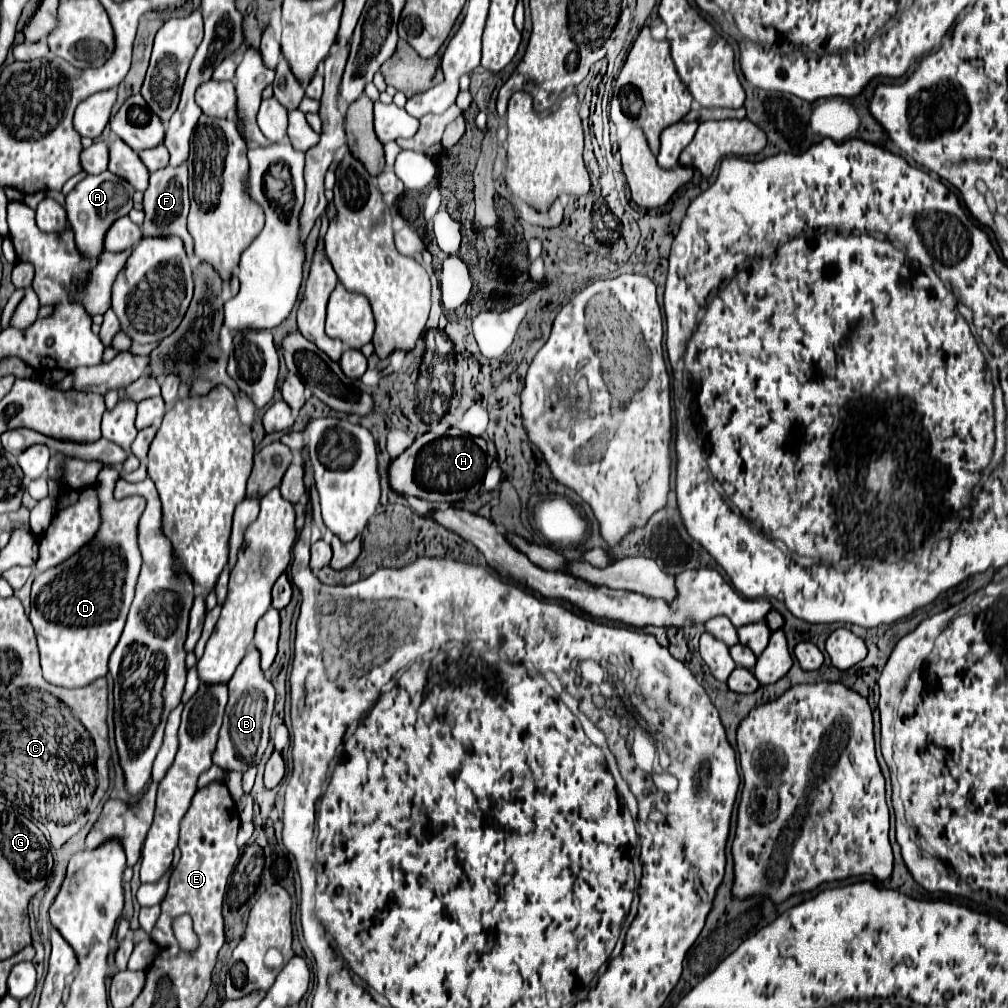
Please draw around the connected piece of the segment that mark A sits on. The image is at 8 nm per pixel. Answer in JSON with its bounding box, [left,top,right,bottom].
[66,171,132,259]

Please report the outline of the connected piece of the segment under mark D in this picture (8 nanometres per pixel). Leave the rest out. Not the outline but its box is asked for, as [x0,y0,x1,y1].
[30,469,146,687]

